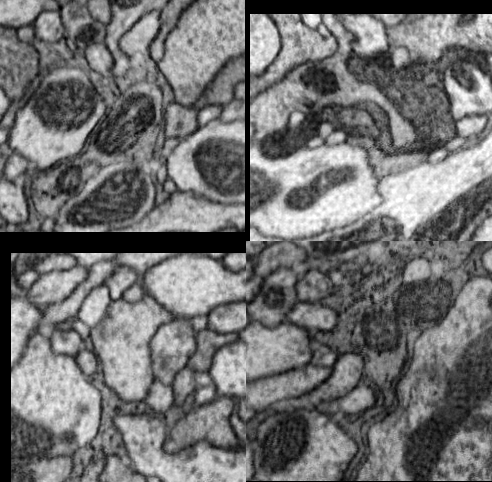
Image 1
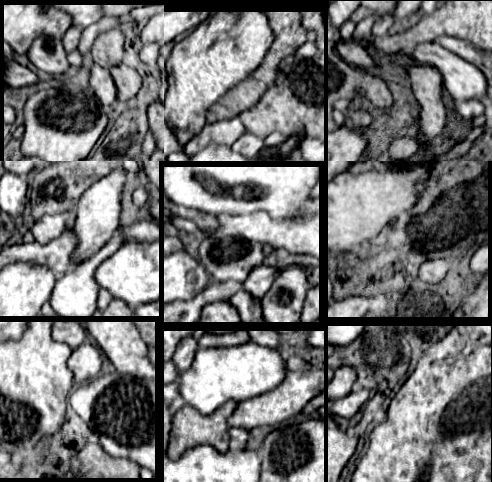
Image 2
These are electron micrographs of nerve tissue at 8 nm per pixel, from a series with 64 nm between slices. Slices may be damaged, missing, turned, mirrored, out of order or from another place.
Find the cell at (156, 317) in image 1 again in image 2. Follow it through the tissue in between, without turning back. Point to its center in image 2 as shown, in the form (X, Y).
(114, 329)

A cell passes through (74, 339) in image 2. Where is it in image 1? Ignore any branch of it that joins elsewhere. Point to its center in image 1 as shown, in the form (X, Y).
(69, 342)

